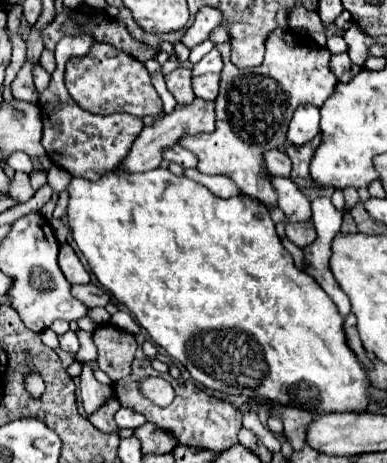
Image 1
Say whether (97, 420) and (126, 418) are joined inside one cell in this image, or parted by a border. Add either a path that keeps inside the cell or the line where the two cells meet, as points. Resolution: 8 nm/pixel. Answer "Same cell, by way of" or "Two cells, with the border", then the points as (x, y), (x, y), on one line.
Two cells, with the border (120, 429), (119, 425), (115, 422), (114, 417), (115, 414), (119, 411), (119, 408), (122, 408)

